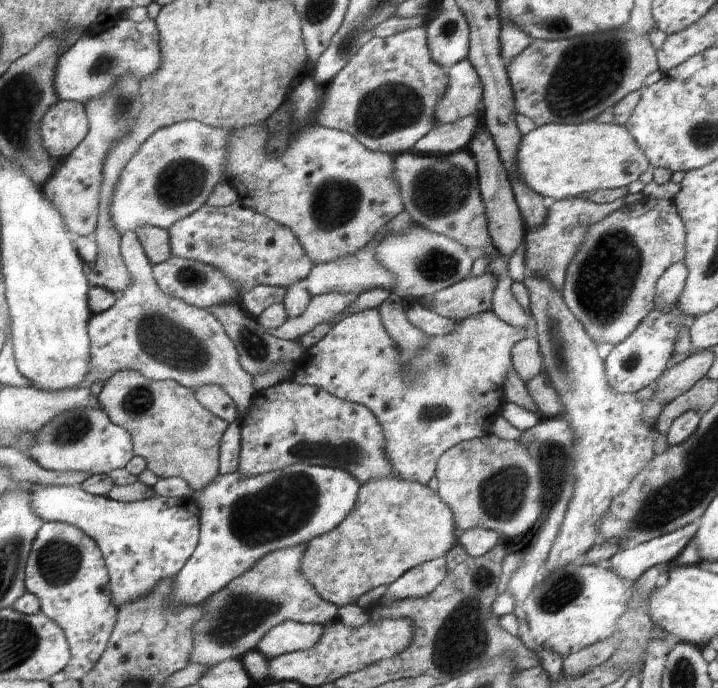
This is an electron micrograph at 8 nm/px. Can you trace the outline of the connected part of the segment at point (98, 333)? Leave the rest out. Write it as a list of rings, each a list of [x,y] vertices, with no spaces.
[[[124,231],[121,234],[123,260],[131,274],[131,281],[124,296],[114,306],[93,316],[90,320],[91,371],[80,387],[90,387],[98,379],[104,382],[111,374],[123,370],[141,372],[153,381],[176,381],[193,391],[204,385],[216,385],[232,397],[238,414],[242,418],[248,411],[251,411],[251,398],[256,390],[253,387],[252,377],[241,367],[238,351],[223,324],[220,324],[210,310],[195,307],[165,295],[154,280],[153,264],[146,256],[138,235],[134,231]]]

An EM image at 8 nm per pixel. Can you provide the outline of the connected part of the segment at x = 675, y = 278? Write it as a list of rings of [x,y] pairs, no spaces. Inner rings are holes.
[[[680,261],[672,263],[656,282],[655,307],[665,309],[679,302],[688,278],[688,267]]]

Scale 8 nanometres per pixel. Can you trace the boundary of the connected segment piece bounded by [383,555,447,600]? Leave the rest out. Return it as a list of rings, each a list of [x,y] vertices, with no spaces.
[[[444,555],[421,562],[391,582],[383,596],[392,600],[424,596],[444,580],[446,573],[447,562]]]

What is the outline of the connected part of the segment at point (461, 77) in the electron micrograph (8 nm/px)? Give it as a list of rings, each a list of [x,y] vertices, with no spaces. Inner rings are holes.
[[[468,58],[454,63],[448,72],[448,90],[435,108],[436,125],[476,115],[483,100],[483,84]]]

